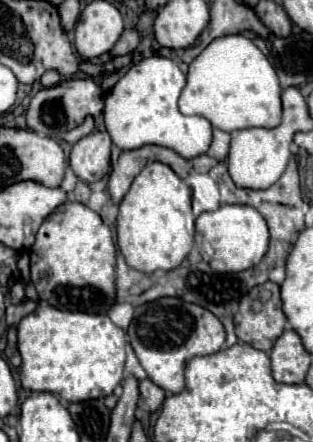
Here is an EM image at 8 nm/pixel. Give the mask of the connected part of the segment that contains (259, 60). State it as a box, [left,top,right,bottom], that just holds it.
[179,35,281,131]

